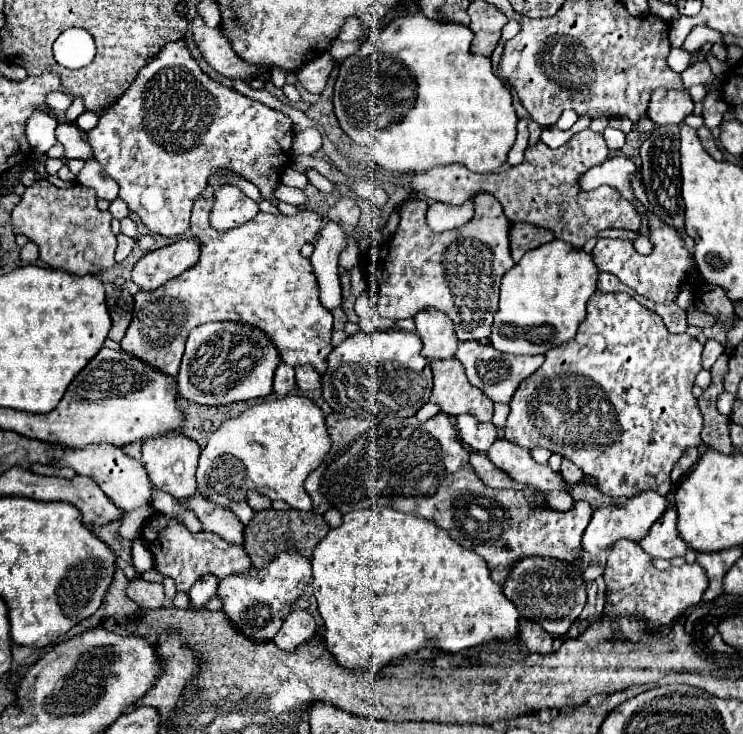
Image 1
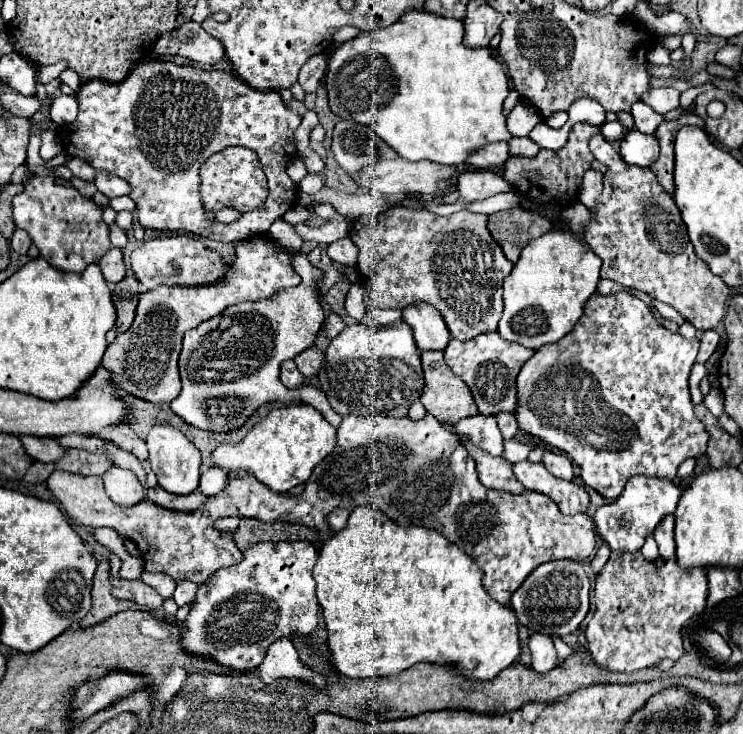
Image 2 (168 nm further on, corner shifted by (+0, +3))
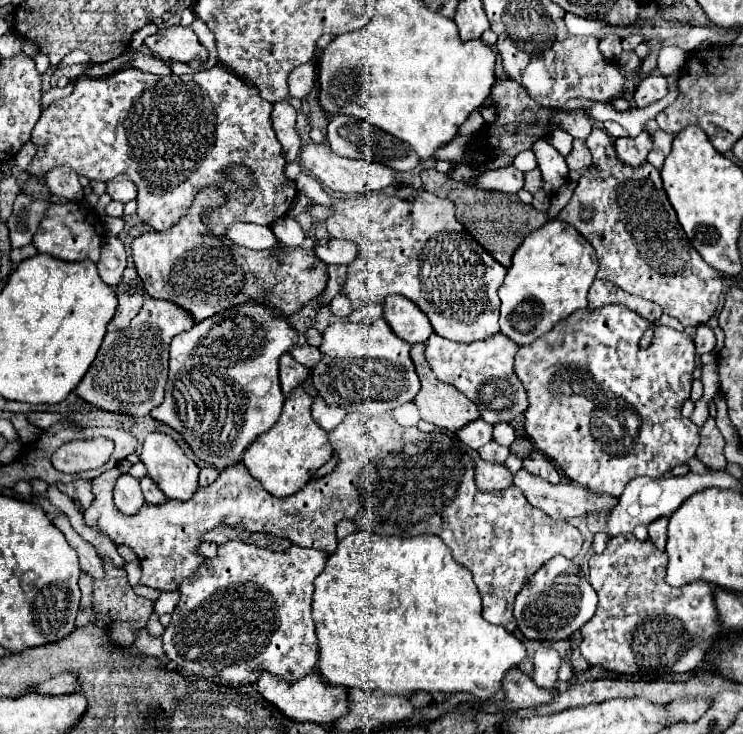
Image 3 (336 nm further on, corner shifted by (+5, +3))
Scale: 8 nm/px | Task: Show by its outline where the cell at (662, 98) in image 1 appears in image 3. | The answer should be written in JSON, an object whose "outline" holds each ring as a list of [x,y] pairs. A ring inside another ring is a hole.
{"outline":[[[663,75],[659,77],[647,77],[643,79],[635,89],[635,103],[637,107],[647,107],[667,95],[667,81]]]}

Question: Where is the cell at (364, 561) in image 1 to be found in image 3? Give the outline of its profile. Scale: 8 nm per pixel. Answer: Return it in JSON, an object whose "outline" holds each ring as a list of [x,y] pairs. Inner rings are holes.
{"outline":[[[359,529],[339,541],[337,551],[329,555],[325,569],[313,583],[319,671],[329,683],[391,695],[415,691],[449,695],[465,691],[489,699],[501,689],[505,671],[517,667],[527,655],[525,645],[513,633],[483,619],[481,597],[469,569],[453,559],[451,549],[437,535],[383,537]]]}

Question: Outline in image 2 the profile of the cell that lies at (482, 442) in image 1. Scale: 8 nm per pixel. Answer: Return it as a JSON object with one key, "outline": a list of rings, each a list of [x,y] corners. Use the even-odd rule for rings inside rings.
{"outline":[[[486,415],[466,417],[456,423],[456,429],[458,429],[458,433],[466,435],[476,447],[480,447],[492,455],[502,455],[504,439],[500,435],[500,429],[498,429],[494,417],[486,417]]]}

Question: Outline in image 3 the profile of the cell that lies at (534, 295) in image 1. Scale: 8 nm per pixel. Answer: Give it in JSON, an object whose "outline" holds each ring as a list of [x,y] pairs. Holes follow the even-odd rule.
{"outline":[[[553,219],[529,233],[515,251],[507,277],[499,287],[501,333],[517,345],[527,345],[551,331],[557,321],[587,307],[587,291],[595,279],[597,267],[593,247],[565,221]]]}

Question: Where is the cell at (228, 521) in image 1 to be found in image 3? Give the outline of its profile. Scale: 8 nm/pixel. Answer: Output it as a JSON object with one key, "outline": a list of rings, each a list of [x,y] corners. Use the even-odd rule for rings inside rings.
{"outline":[[[149,477],[141,479],[141,489],[143,489],[143,495],[145,495],[145,503],[151,503],[151,505],[163,505],[165,501],[169,501],[169,499],[165,497],[165,493],[163,493]]]}

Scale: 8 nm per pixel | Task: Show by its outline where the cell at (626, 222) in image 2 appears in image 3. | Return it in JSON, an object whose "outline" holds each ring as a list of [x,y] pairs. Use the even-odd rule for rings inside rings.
{"outline":[[[593,127],[585,143],[593,155],[593,163],[581,175],[577,189],[571,201],[567,203],[567,207],[559,211],[559,219],[575,227],[597,251],[597,259],[599,259],[597,277],[613,281],[617,287],[621,287],[627,293],[655,301],[657,305],[661,305],[663,313],[677,317],[683,327],[697,327],[707,323],[717,313],[719,297],[723,291],[723,277],[711,265],[707,265],[701,259],[701,255],[695,251],[695,247],[689,243],[687,235],[683,233],[683,227],[677,221],[677,213],[665,195],[659,171],[653,169],[653,165],[649,163],[641,165],[639,169],[631,169],[623,165],[613,151],[615,139],[609,137],[599,127]],[[585,207],[591,209],[593,213],[589,219],[581,217]]]}

